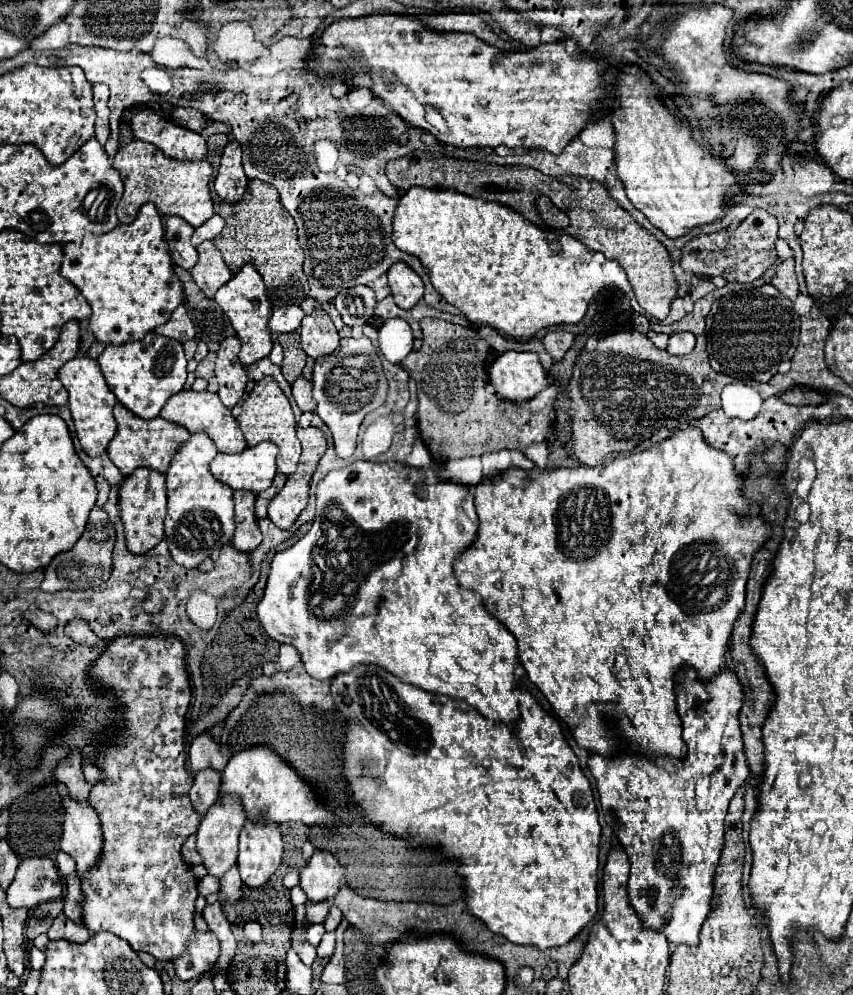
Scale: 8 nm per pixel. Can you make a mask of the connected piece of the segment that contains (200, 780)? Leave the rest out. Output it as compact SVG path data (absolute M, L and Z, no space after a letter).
M205 769L203 773L197 773L195 775L195 781L193 781L193 787L189 791L189 797L191 797L191 803L193 803L193 809L205 817L207 811L211 809L211 805L217 803L217 793L219 793L219 781L221 781L221 775L213 769Z

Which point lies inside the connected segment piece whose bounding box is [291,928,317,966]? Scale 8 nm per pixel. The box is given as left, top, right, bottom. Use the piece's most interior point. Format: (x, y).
(307, 953)

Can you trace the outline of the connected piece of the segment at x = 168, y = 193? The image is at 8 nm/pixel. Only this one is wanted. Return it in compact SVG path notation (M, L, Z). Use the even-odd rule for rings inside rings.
M133 139L117 151L117 155L113 157L113 167L117 167L117 171L121 173L125 185L123 197L117 207L117 217L121 223L131 223L137 217L139 207L147 201L153 201L163 215L177 215L191 227L203 225L213 215L213 199L209 193L209 179L213 169L207 159L177 161L163 155L155 145Z

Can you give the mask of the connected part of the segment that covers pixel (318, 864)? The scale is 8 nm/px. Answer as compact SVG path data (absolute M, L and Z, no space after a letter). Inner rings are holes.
M315 851L311 861L301 871L299 887L313 903L331 901L339 891L341 877L343 877L343 867L333 855L327 851Z

